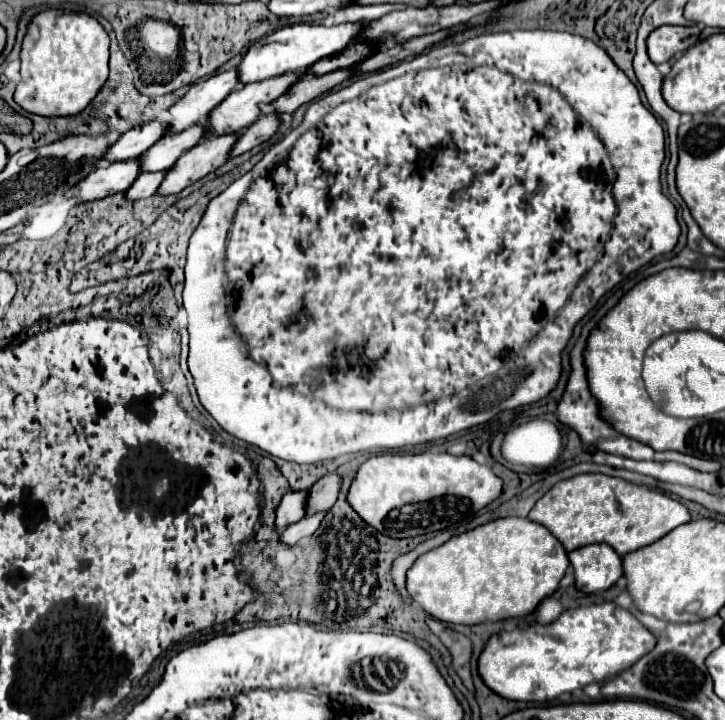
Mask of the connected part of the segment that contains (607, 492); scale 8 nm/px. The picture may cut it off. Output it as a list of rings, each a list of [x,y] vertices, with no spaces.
[[[581,474],[557,482],[545,496],[541,496],[529,512],[529,520],[543,524],[555,538],[559,538],[567,552],[587,544],[605,542],[617,554],[625,556],[637,548],[657,542],[673,528],[689,522],[691,516],[681,502],[661,492],[641,488],[621,478]]]

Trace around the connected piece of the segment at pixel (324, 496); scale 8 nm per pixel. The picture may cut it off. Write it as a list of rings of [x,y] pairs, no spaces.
[[[327,474],[309,488],[309,498],[305,500],[307,514],[329,512],[337,500],[341,478],[337,474]]]

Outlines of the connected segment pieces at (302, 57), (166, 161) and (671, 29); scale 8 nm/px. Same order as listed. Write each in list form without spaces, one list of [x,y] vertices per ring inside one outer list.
[[[291,24],[275,30],[273,34],[253,42],[249,46],[243,62],[237,68],[239,82],[245,86],[249,82],[261,82],[263,78],[275,78],[277,74],[287,74],[289,70],[307,70],[321,58],[337,54],[343,50],[361,30],[359,24],[339,24],[339,26],[321,26],[321,24]]]
[[[195,124],[181,134],[163,136],[161,142],[157,142],[149,150],[145,150],[145,154],[141,154],[141,166],[145,166],[145,170],[141,170],[141,174],[171,168],[171,164],[183,154],[183,150],[191,150],[193,146],[197,146],[197,142],[203,138],[203,134],[205,134],[205,126]]]
[[[661,26],[647,38],[647,52],[655,64],[667,62],[675,52],[687,50],[693,38],[699,38],[697,26]]]

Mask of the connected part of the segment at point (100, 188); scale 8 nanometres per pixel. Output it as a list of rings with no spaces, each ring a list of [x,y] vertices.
[[[137,160],[115,162],[109,168],[99,168],[75,184],[75,198],[79,204],[105,198],[115,192],[125,192],[139,176]]]

